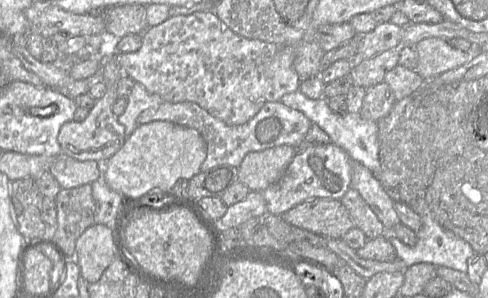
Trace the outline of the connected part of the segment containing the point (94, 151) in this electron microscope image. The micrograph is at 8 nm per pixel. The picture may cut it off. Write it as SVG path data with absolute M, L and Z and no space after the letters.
M117 84L106 85L103 96L96 100L88 116L80 122L68 121L64 123L58 134L58 142L62 154L77 159L79 161L109 159L125 143L125 127L119 123L112 107L117 100Z

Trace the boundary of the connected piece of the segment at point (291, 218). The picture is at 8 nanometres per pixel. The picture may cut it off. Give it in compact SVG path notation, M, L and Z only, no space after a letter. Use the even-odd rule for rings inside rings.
M314 198L304 201L281 216L289 224L325 238L341 239L354 223L340 200Z

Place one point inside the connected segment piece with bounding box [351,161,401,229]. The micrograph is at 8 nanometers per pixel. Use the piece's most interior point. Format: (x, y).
(363, 180)

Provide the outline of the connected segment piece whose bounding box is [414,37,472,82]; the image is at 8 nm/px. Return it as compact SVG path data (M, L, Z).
M425 38L414 47L418 53L416 71L426 82L472 59L472 53L455 49L442 38Z

